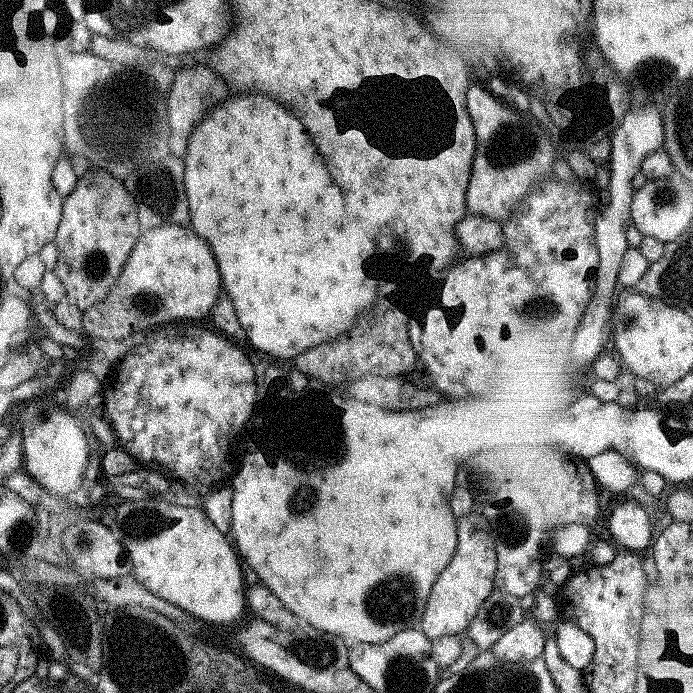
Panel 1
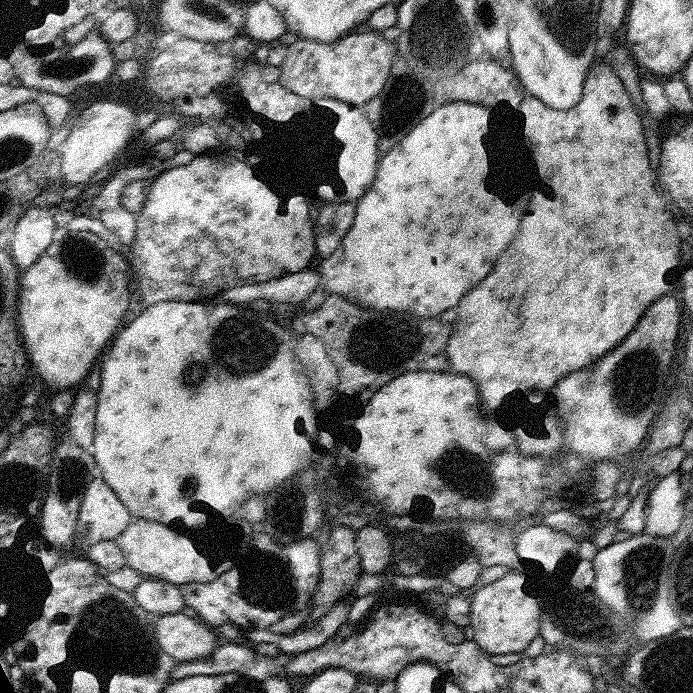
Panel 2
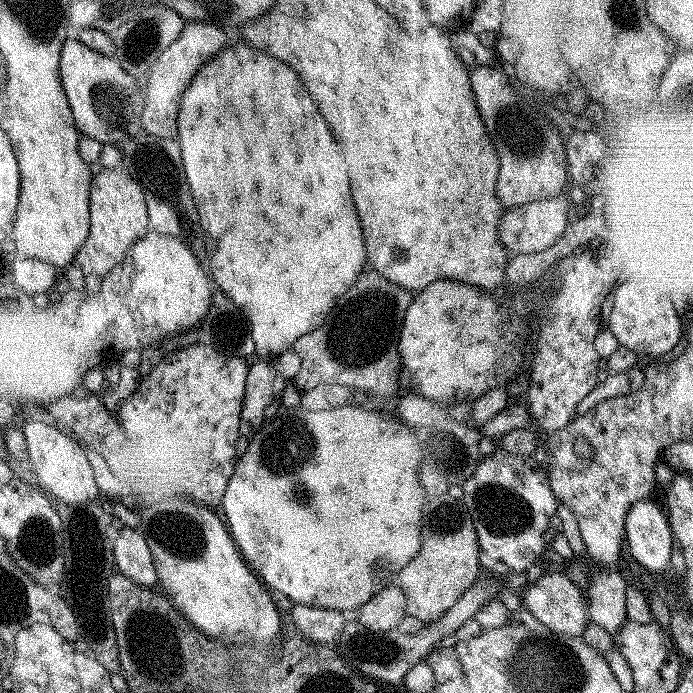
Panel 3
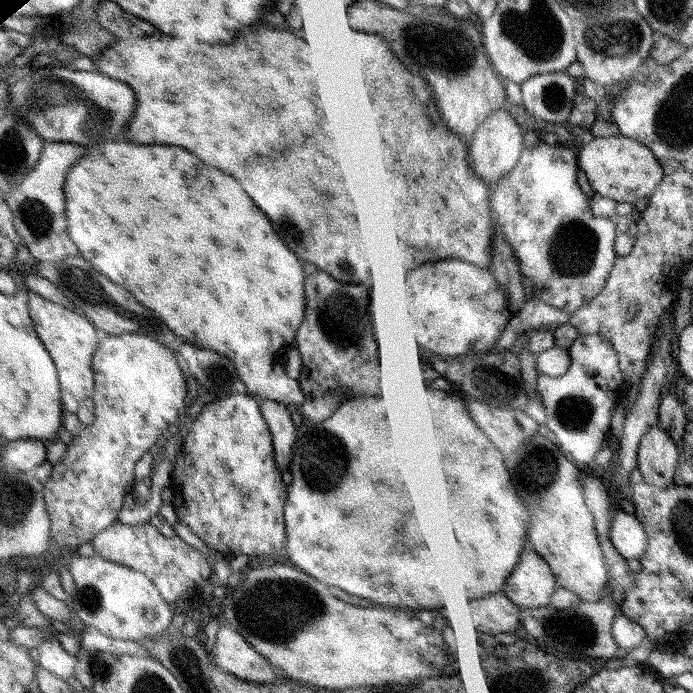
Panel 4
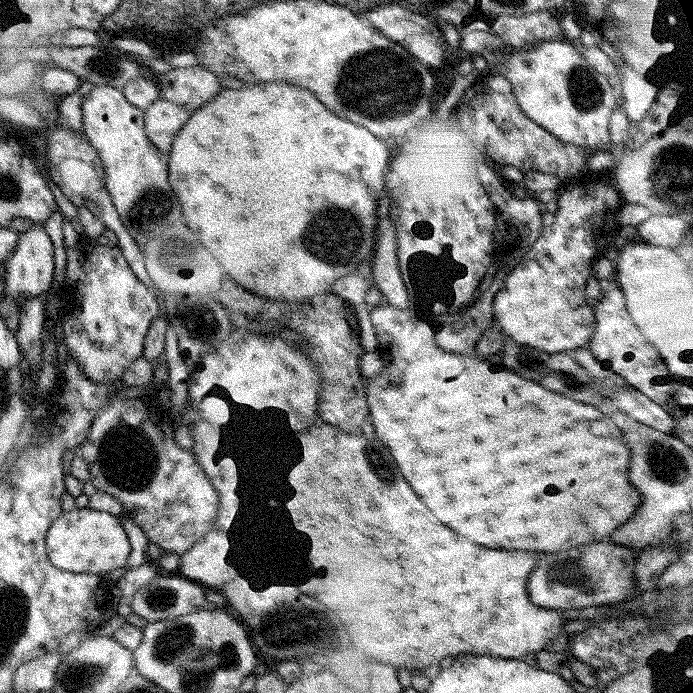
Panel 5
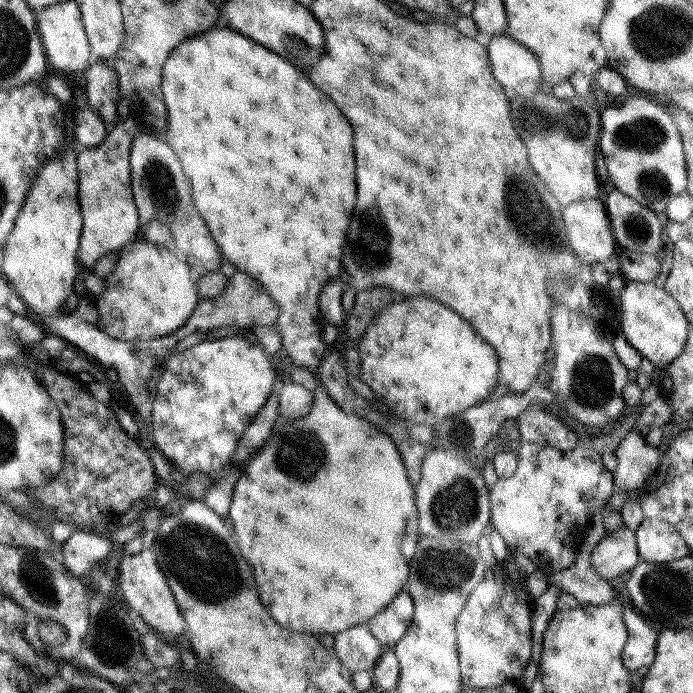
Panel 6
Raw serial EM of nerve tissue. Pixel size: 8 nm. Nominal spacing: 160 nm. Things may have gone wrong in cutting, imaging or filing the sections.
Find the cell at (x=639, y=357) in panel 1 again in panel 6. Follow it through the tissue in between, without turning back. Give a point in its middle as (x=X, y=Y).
(x=652, y=322)

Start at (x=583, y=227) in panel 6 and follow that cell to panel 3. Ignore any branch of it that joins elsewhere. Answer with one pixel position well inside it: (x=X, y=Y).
(x=534, y=228)

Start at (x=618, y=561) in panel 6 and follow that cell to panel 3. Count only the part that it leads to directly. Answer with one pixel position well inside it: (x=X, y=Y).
(x=559, y=608)

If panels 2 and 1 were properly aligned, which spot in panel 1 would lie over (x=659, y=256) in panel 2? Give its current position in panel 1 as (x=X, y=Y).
(x=437, y=58)

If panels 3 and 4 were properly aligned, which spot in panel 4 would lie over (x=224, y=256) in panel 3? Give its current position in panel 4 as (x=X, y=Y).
(x=170, y=316)

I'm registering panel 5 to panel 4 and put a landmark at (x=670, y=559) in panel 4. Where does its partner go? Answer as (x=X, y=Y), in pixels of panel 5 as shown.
(x=25, y=142)

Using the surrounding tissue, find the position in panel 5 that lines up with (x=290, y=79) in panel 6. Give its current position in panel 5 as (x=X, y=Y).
(x=530, y=545)

